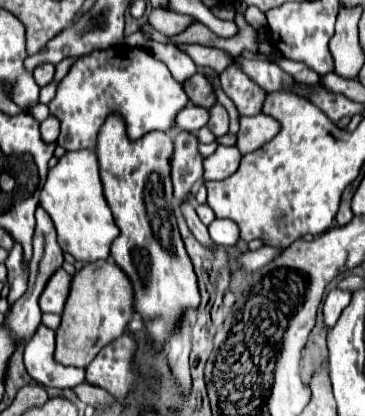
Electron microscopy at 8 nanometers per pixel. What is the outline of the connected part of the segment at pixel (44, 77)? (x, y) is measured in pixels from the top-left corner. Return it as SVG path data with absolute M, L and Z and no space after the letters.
M42 63L34 69L34 79L40 87L48 85L52 81L52 77L54 77L54 65L50 65L50 63Z

